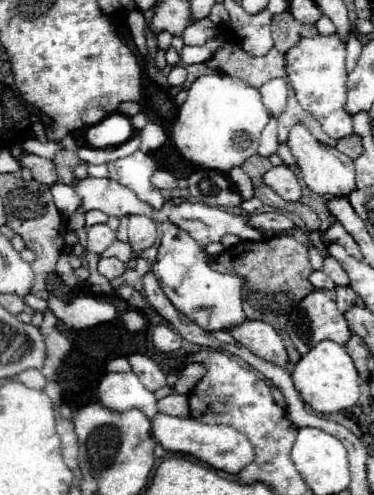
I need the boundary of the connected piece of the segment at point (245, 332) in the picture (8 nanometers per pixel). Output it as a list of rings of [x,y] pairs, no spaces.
[[[246,320],[238,328],[232,328],[230,334],[234,336],[236,342],[246,346],[252,354],[272,364],[278,364],[282,368],[288,368],[288,354],[282,344],[282,338],[270,324],[260,320]]]

